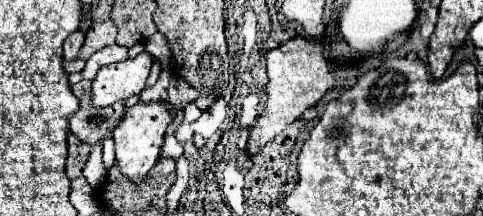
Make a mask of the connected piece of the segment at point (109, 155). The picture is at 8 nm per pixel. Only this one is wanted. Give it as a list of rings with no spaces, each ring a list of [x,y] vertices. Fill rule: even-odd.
[[[105,138],[103,140],[103,164],[109,170],[115,164],[115,150],[113,150],[113,140]]]

